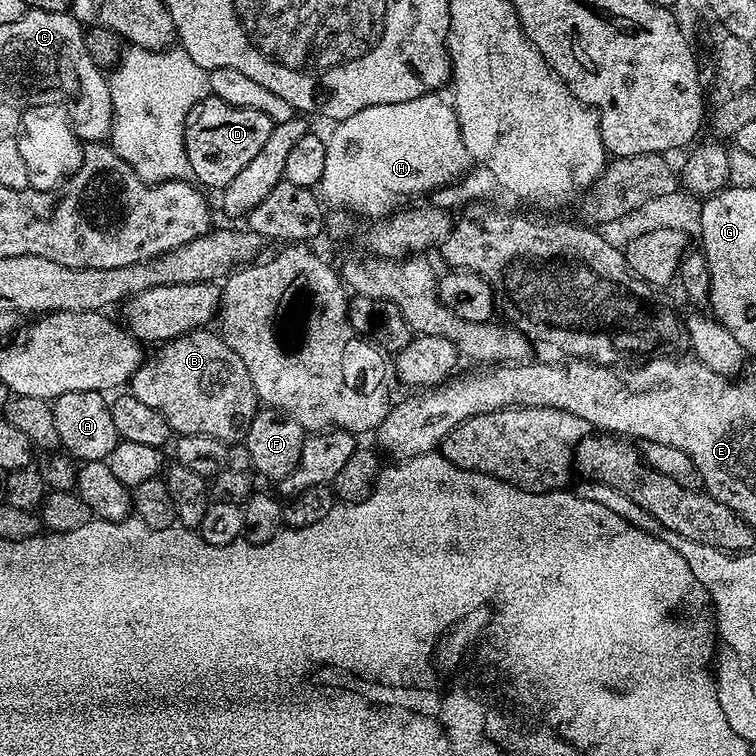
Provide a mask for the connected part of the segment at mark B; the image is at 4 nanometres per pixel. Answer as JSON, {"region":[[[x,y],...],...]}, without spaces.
{"region":[[[207,327],[196,328],[192,332],[184,333],[176,336],[172,340],[163,341],[155,350],[156,353],[149,355],[140,368],[133,374],[130,381],[130,394],[134,398],[138,398],[138,402],[146,402],[146,406],[158,410],[162,414],[162,418],[166,418],[169,429],[173,433],[185,436],[186,434],[210,434],[210,438],[218,438],[225,442],[236,442],[247,433],[250,422],[254,419],[258,411],[258,397],[254,390],[254,382],[250,378],[250,374],[246,370],[246,366],[242,362],[242,358],[238,358],[238,354],[234,354],[234,350],[230,350],[230,346],[226,346],[223,336],[215,331],[208,332]]]}

